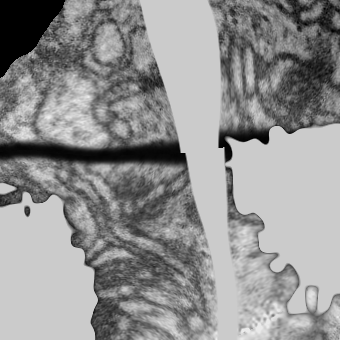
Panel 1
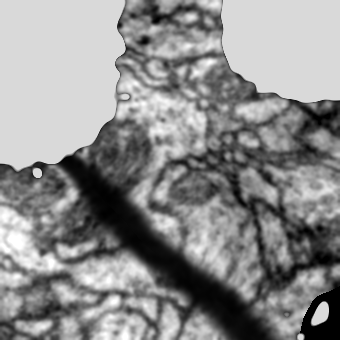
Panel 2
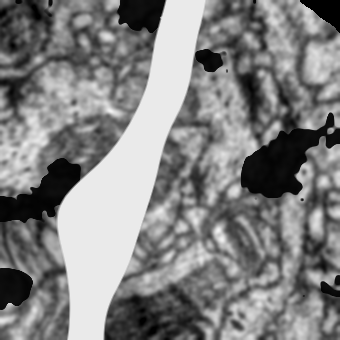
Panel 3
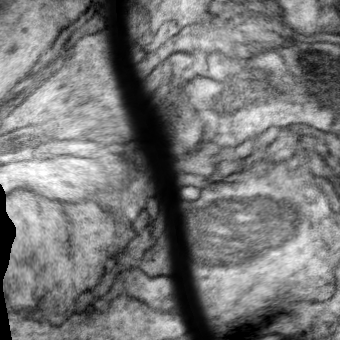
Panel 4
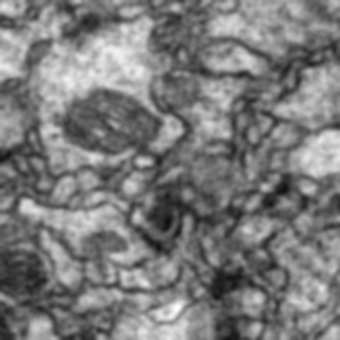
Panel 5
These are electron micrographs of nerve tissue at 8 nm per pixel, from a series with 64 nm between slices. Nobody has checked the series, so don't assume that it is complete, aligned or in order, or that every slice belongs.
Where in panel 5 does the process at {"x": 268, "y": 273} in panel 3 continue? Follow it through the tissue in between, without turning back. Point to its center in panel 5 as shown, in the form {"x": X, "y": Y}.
{"x": 130, "y": 278}

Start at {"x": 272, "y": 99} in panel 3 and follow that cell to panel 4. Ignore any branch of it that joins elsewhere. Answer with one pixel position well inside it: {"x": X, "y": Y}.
{"x": 133, "y": 200}

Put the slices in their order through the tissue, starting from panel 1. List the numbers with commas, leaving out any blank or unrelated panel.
1, 2, 3, 4, 5

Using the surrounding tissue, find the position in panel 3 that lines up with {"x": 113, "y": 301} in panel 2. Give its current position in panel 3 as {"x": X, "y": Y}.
{"x": 313, "y": 248}

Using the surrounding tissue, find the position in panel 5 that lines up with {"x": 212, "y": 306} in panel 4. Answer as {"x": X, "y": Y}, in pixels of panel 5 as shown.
{"x": 109, "y": 55}

